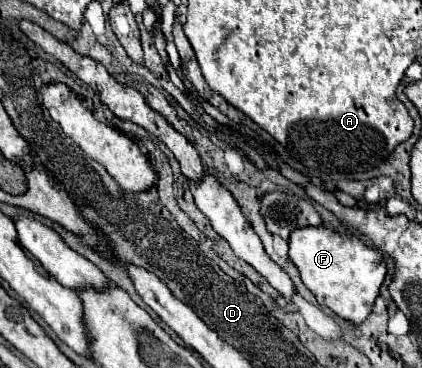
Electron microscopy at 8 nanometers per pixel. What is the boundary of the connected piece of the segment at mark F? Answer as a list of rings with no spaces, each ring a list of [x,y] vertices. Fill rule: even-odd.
[[[307,226],[293,230],[289,236],[289,260],[299,268],[303,284],[315,294],[317,302],[353,324],[361,324],[371,314],[373,302],[379,296],[379,288],[387,276],[387,262],[379,250],[367,246],[355,234],[341,234],[327,226]]]

